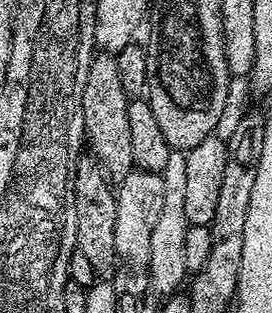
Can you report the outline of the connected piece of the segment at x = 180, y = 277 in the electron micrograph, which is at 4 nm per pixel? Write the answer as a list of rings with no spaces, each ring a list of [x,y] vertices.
[[[172,151],[166,161],[166,169],[159,174],[166,194],[162,197],[162,210],[158,213],[158,222],[153,225],[154,233],[150,233],[150,257],[146,264],[146,274],[157,296],[167,297],[177,294],[185,286],[190,275],[186,269],[186,253],[183,251],[189,229],[186,208],[182,206],[186,201],[185,152]]]

